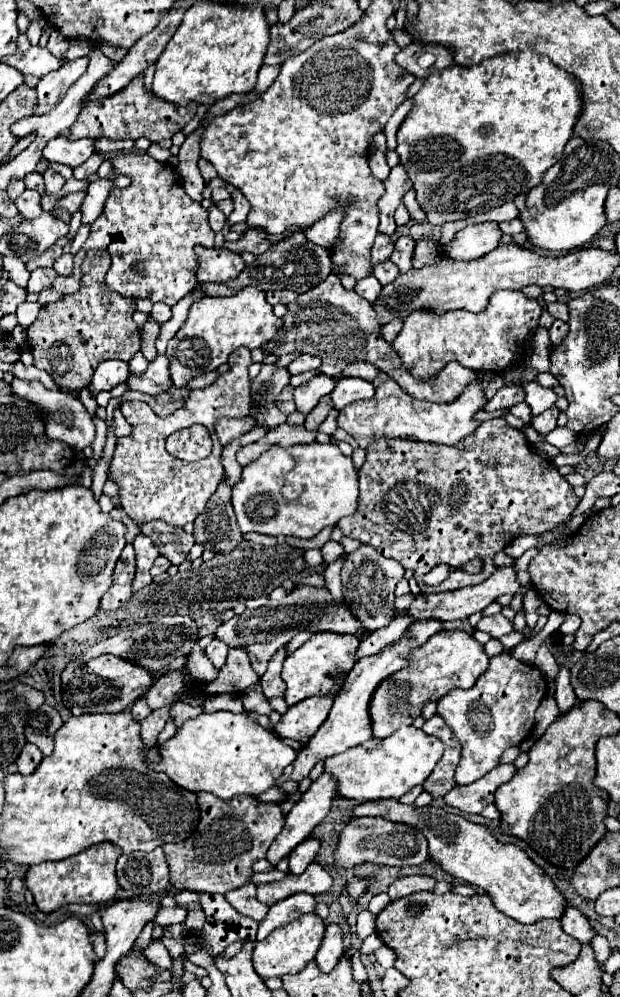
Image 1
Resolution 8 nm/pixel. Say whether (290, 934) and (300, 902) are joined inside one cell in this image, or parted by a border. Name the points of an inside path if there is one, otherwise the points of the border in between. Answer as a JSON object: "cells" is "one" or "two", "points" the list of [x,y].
{"cells":"two","points":[[256,941],[263,941],[275,929],[284,927],[303,915],[315,912]]}

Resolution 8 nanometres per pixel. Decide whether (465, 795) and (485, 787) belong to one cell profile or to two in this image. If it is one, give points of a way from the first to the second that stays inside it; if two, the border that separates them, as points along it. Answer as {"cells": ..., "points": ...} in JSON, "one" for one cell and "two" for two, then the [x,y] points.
{"cells":"one","points":[[475,787]]}

